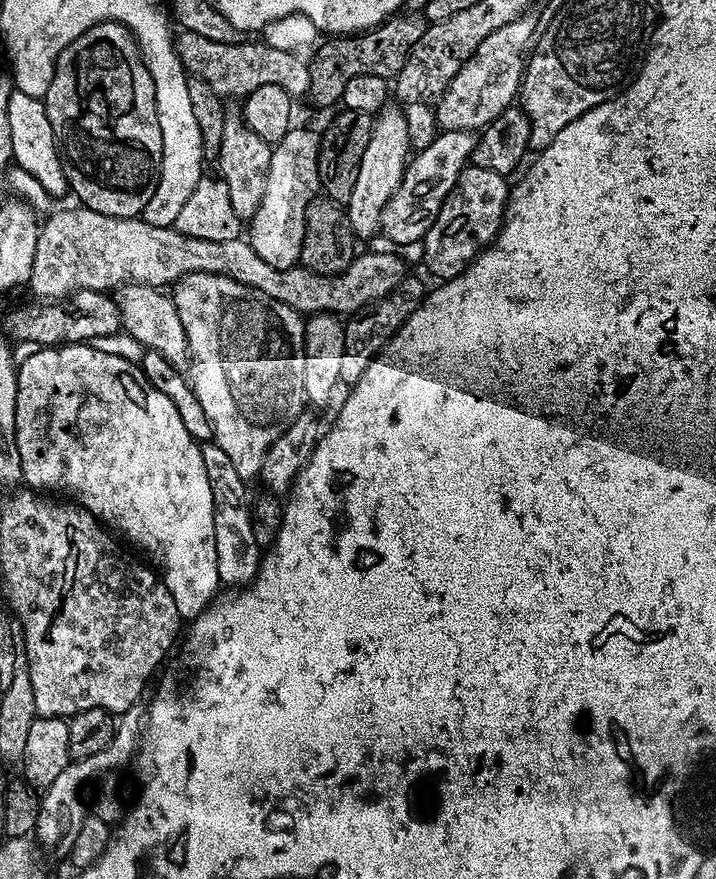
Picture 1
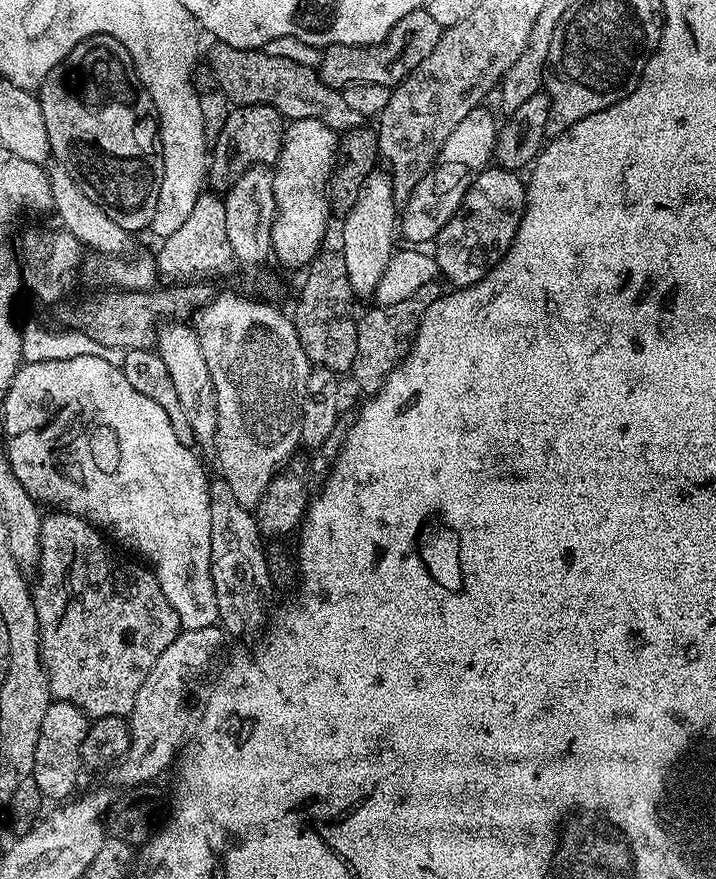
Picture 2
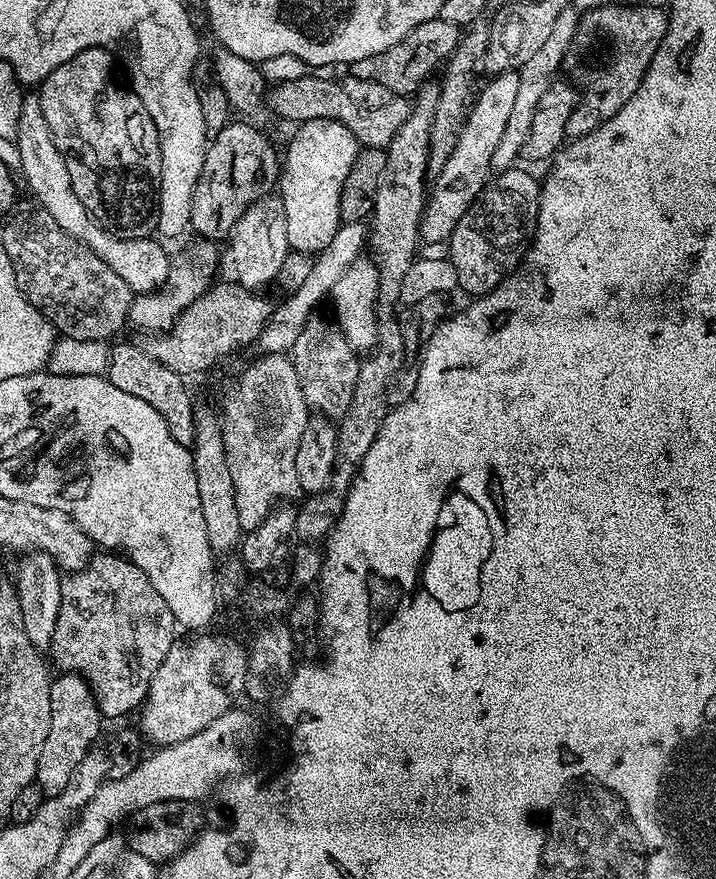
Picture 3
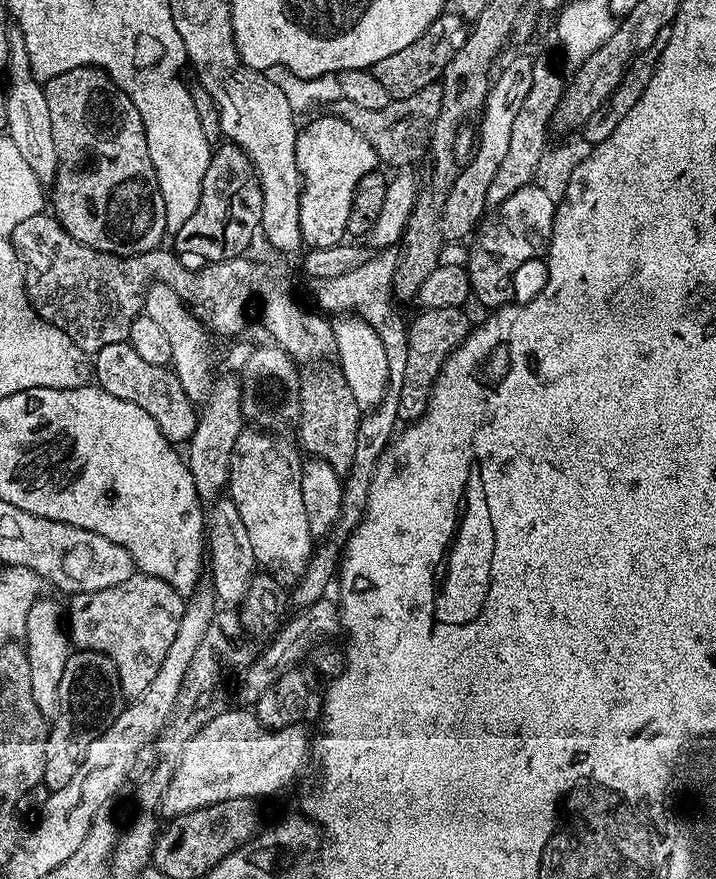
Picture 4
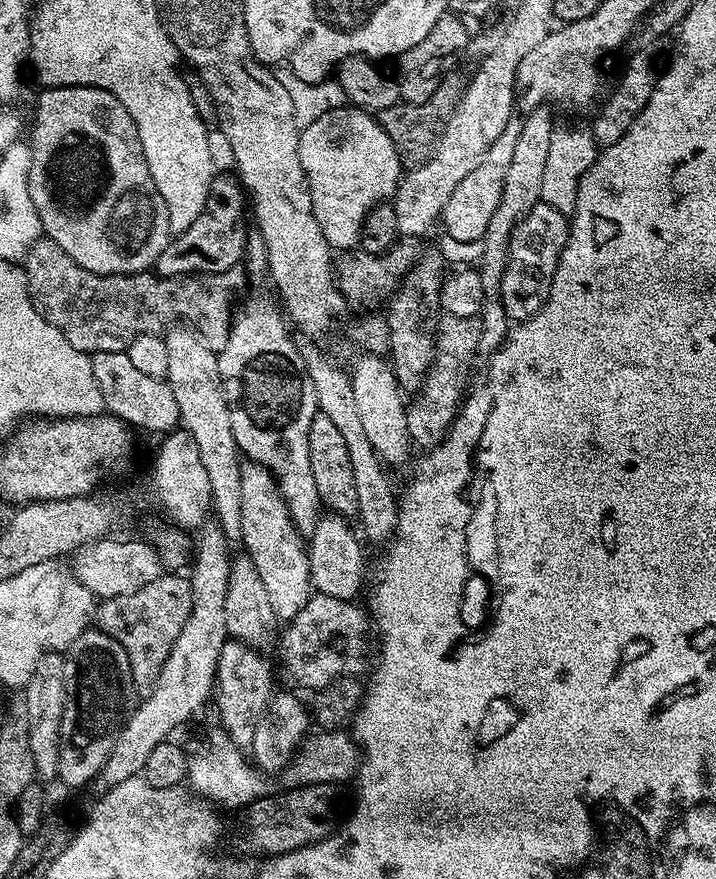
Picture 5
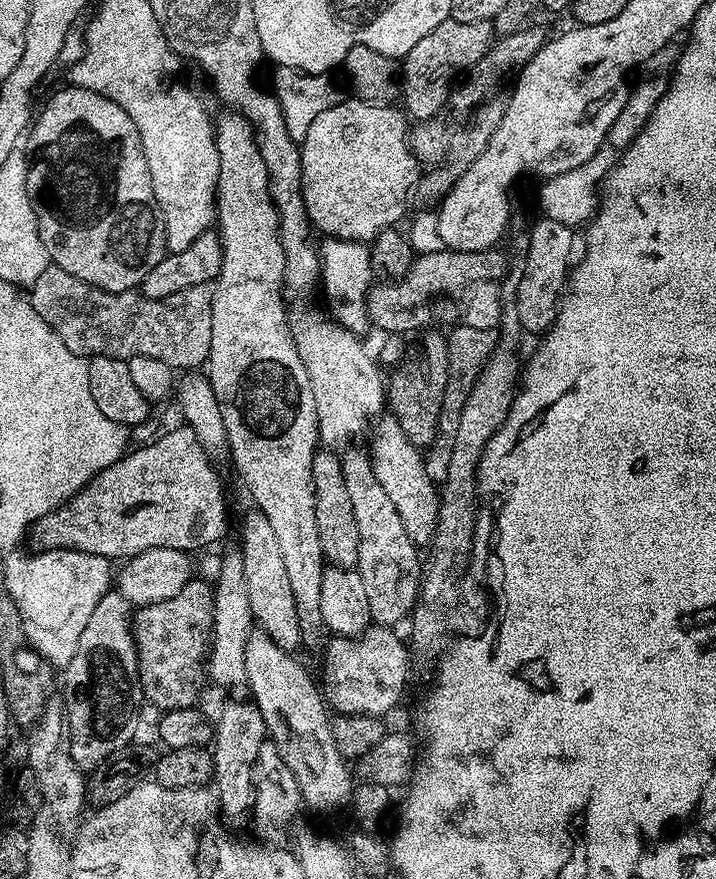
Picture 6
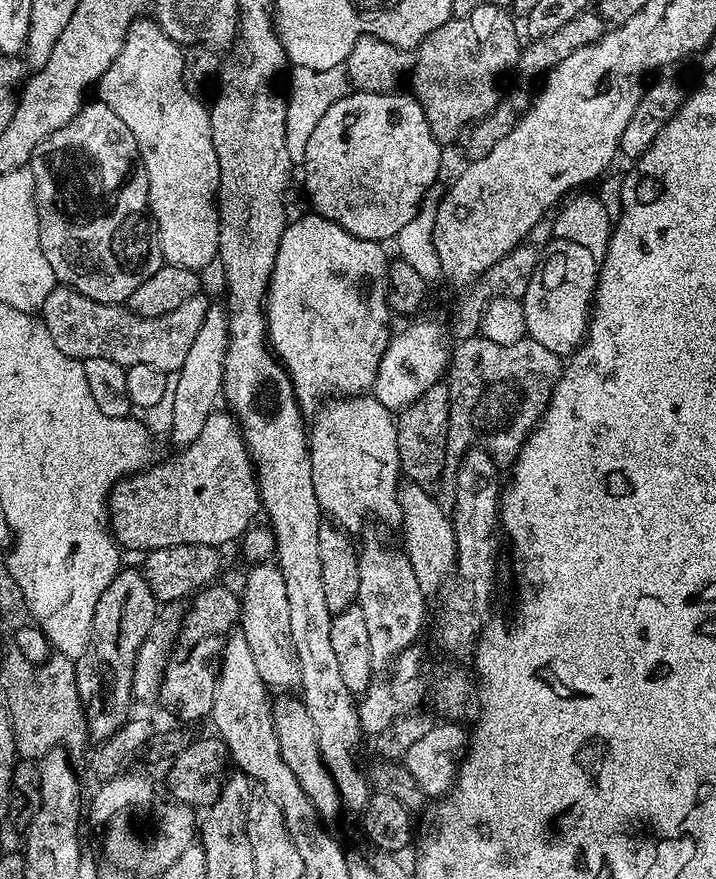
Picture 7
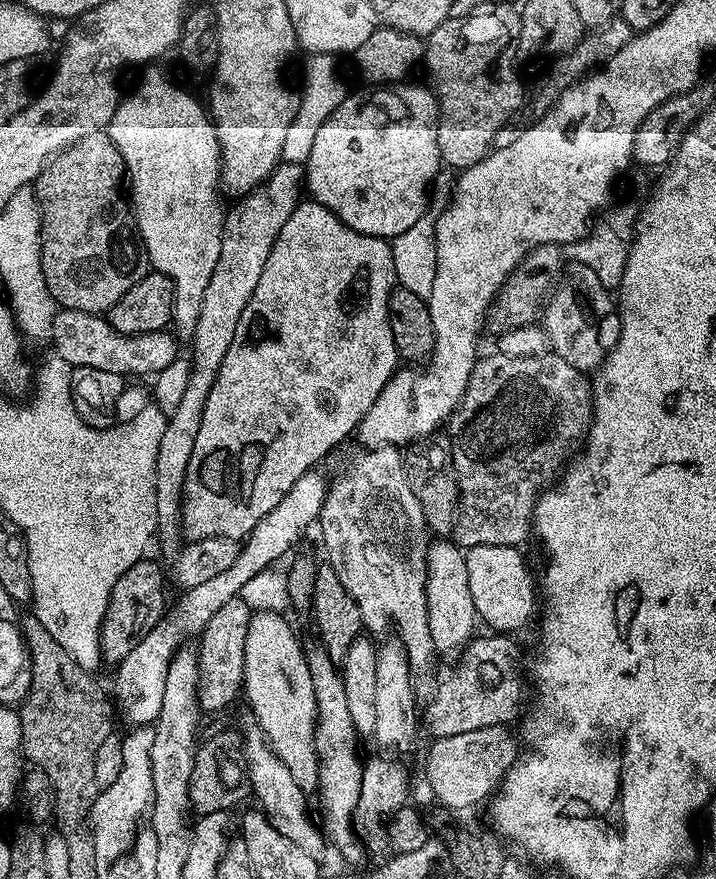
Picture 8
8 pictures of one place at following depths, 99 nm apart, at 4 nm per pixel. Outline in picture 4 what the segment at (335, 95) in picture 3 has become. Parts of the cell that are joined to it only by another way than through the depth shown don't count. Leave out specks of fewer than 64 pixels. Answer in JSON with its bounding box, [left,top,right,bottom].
[330,82,442,170]

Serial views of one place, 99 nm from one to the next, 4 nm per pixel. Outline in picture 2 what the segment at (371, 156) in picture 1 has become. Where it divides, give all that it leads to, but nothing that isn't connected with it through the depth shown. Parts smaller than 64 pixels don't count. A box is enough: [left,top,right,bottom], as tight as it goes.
[338,170,398,297]

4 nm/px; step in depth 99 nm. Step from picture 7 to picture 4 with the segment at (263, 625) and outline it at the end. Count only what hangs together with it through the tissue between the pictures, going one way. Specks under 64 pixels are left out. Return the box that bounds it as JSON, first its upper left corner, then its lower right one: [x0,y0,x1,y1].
[226,432,314,586]

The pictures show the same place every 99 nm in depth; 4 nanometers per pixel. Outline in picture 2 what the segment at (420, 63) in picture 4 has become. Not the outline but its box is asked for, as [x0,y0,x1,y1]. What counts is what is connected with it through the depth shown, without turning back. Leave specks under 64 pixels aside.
[318,8,442,90]

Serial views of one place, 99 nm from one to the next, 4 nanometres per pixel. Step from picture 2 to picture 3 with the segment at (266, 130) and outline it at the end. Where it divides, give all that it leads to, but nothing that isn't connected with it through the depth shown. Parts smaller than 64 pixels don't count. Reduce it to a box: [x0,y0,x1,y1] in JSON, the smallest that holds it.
[190,122,282,242]

